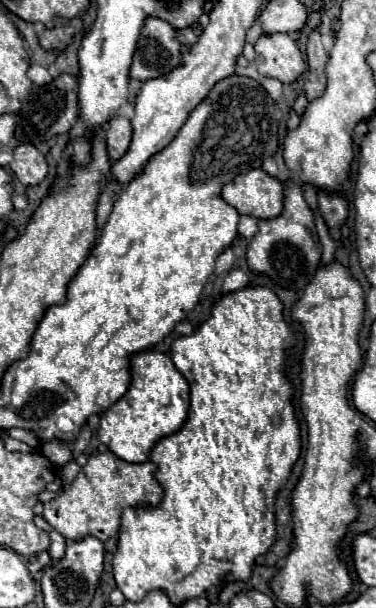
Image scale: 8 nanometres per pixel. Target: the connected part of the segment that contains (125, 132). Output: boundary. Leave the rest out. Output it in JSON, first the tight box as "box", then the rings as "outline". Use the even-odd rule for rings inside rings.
{"box":[105,116,133,162],"outline":[[[115,116],[109,120],[105,138],[107,138],[107,152],[109,152],[111,162],[117,162],[119,158],[125,156],[125,152],[129,150],[129,144],[131,144],[131,134],[133,134],[133,128],[127,118]]]}

